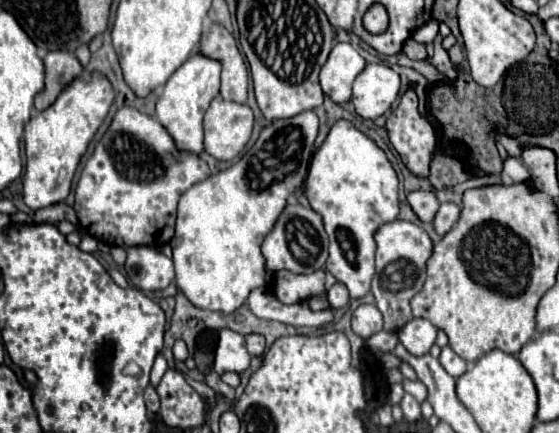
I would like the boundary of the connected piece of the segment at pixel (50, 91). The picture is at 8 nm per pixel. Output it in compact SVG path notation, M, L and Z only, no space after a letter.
M48 53L44 57L46 65L46 89L36 97L36 111L48 109L58 95L82 75L82 65L72 53Z

